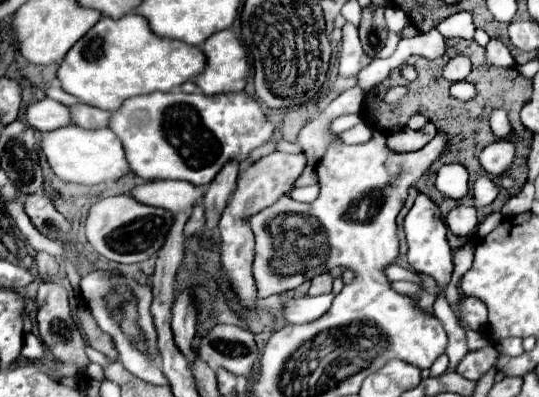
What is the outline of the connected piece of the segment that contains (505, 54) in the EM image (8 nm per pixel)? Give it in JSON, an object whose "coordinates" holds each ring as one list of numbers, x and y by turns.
{"coordinates":[[493,37,489,39,489,43,485,47,485,57,487,57,489,65,495,65,495,67,515,67,515,59,513,59,511,51,499,39,493,39]]}

